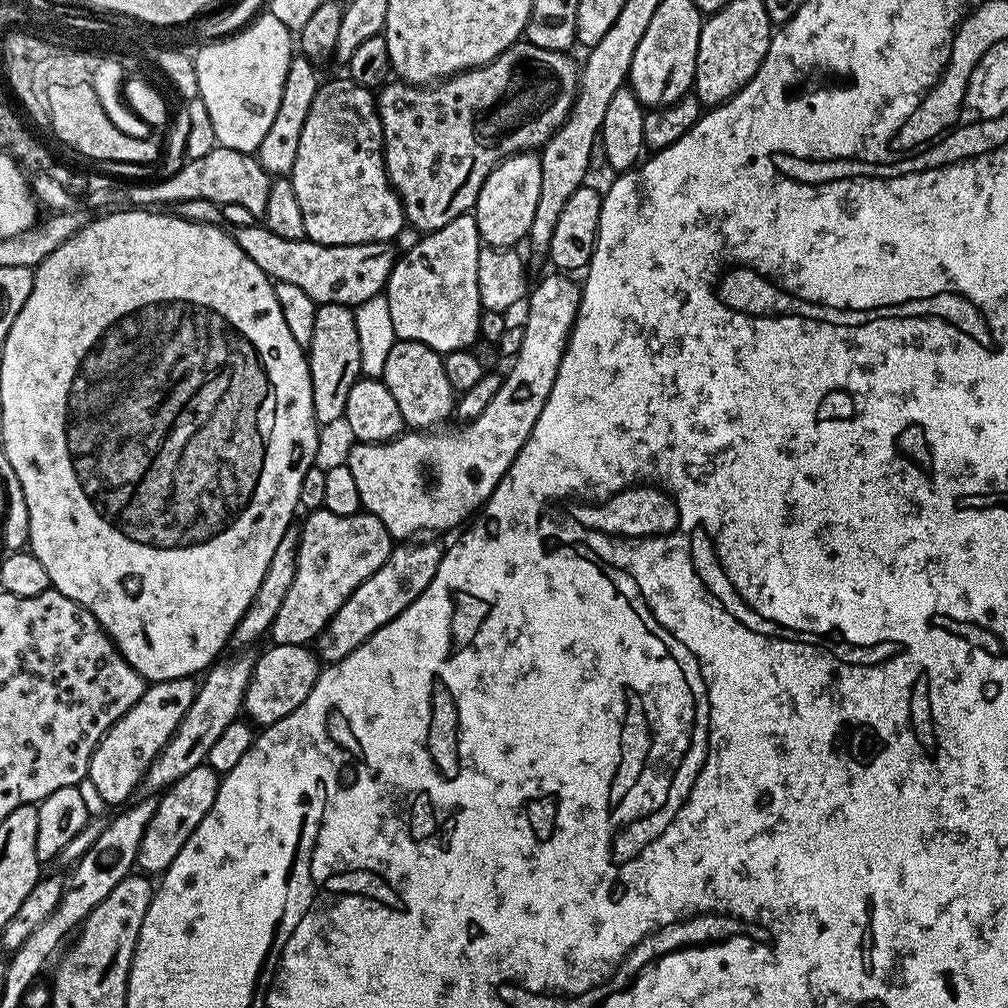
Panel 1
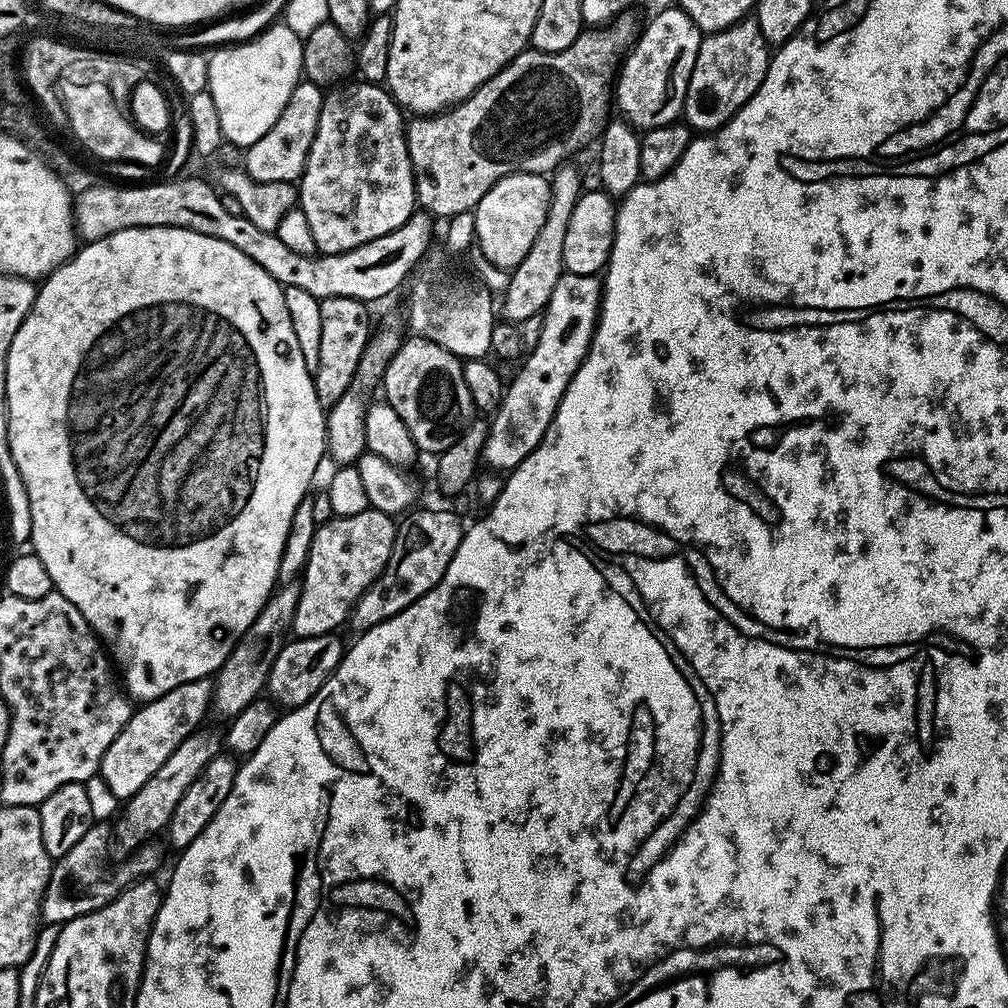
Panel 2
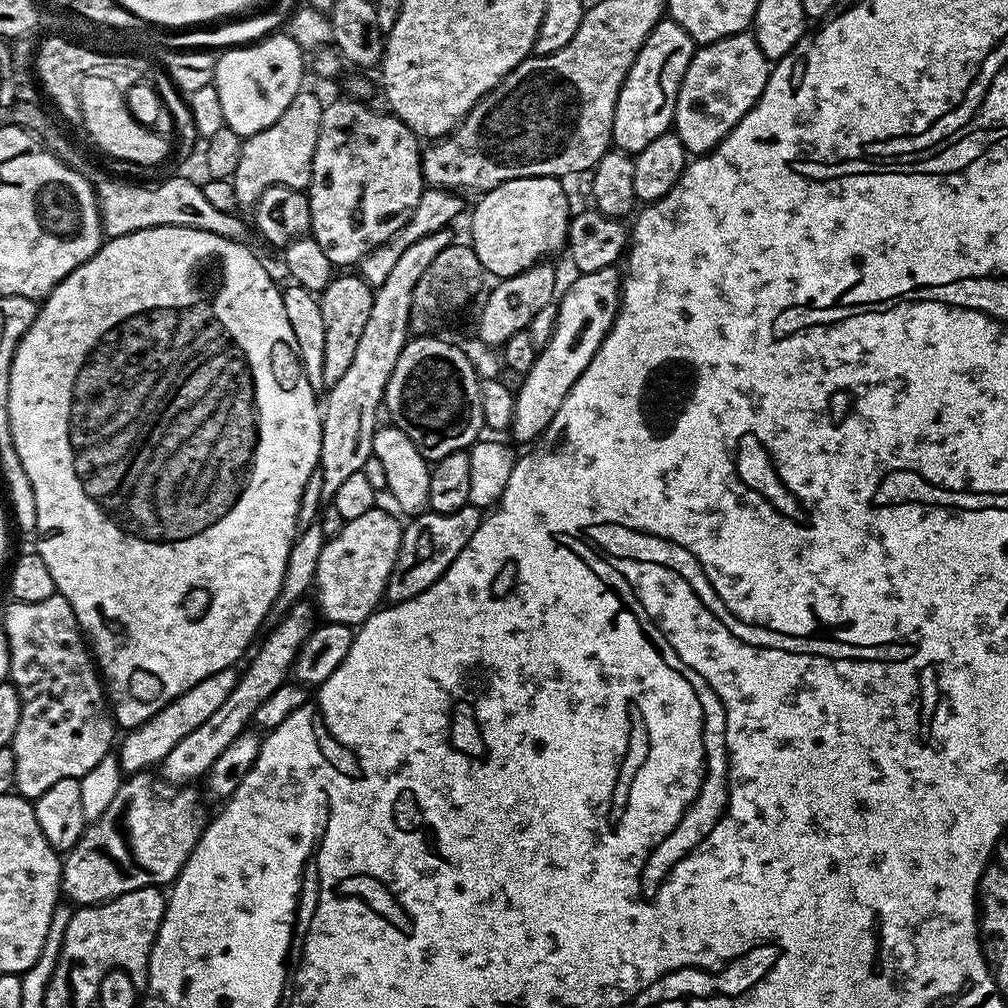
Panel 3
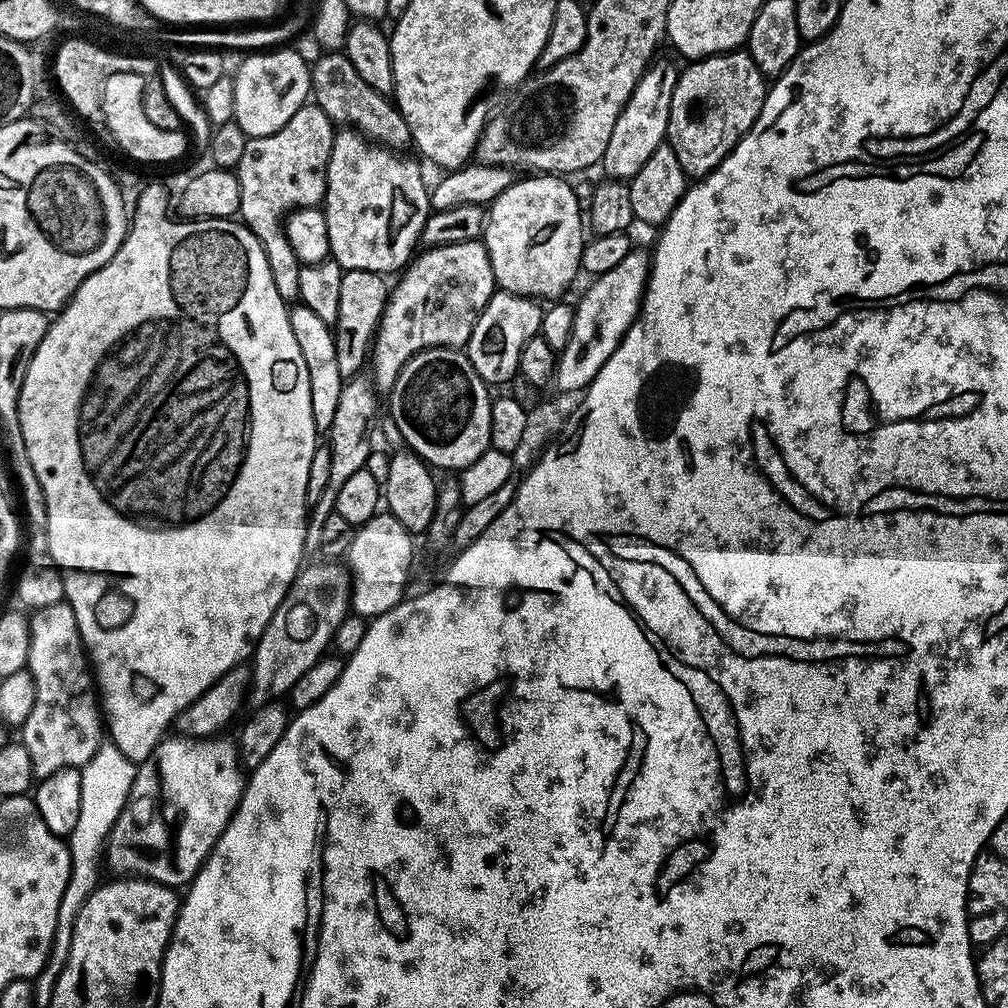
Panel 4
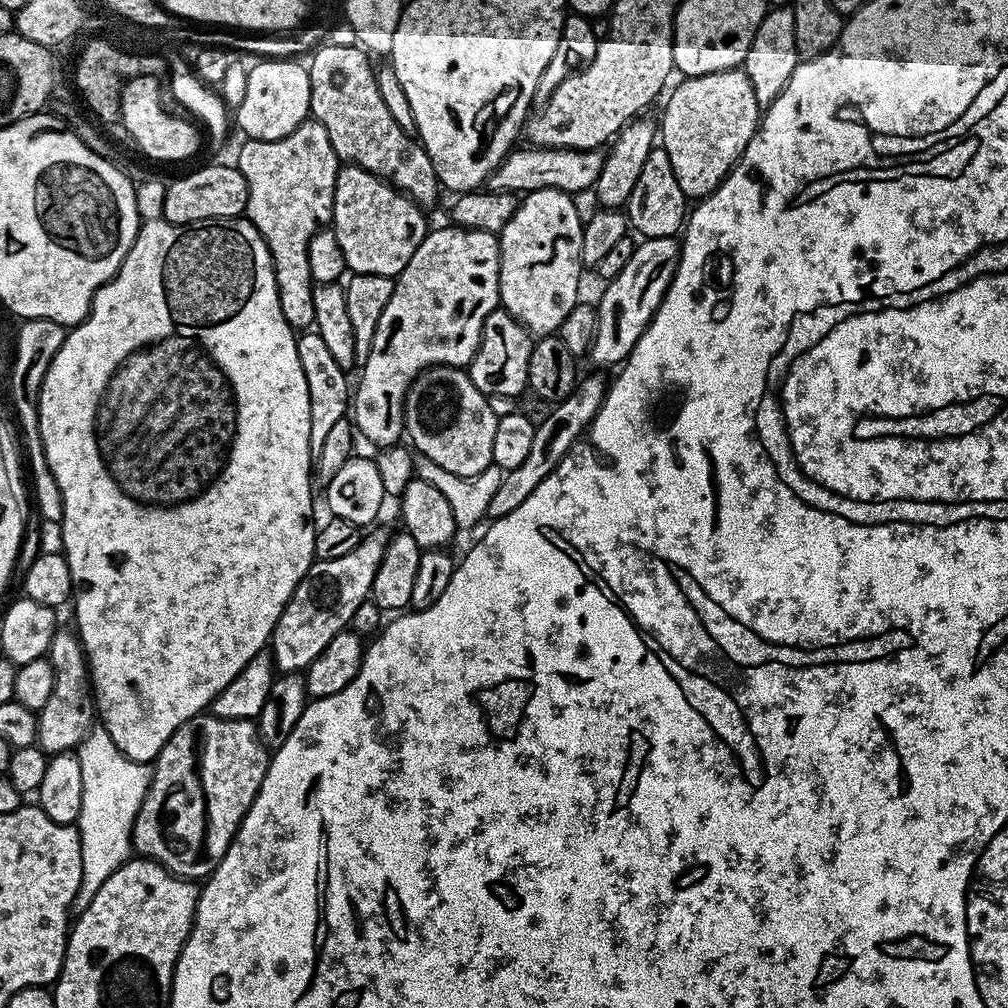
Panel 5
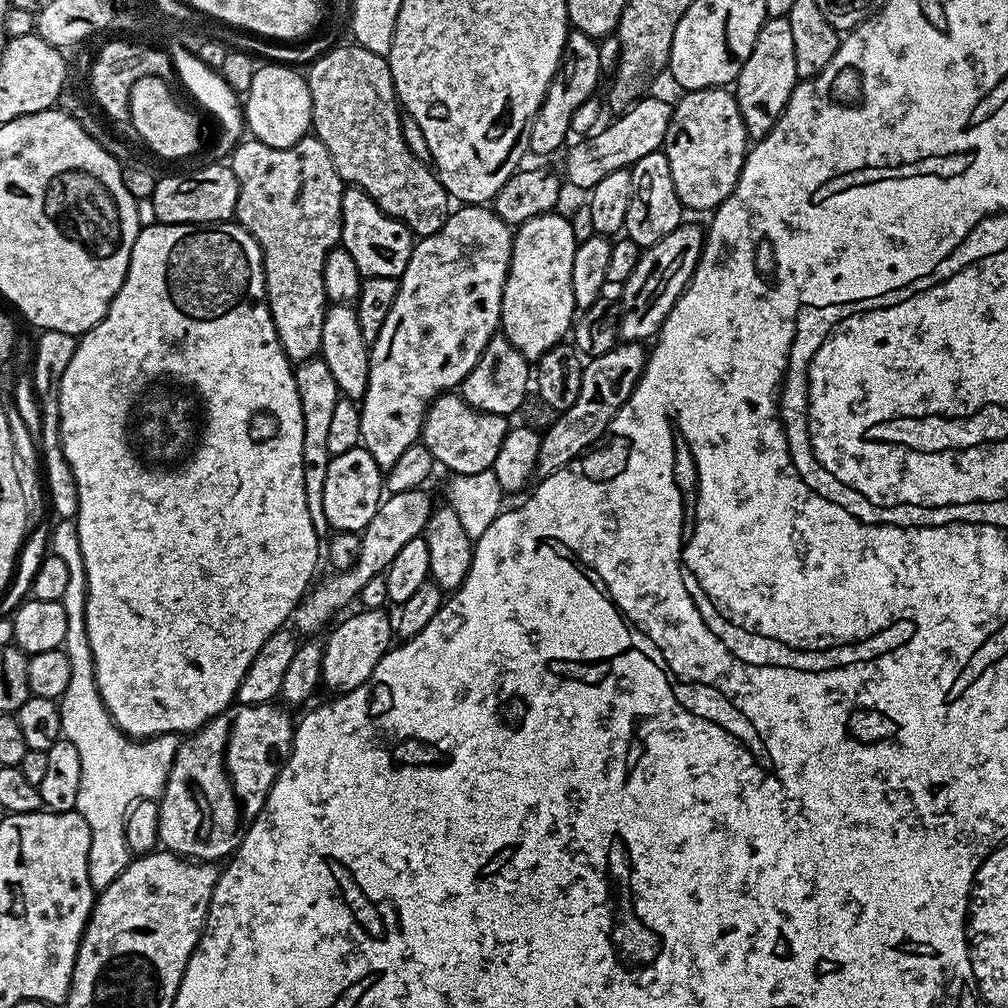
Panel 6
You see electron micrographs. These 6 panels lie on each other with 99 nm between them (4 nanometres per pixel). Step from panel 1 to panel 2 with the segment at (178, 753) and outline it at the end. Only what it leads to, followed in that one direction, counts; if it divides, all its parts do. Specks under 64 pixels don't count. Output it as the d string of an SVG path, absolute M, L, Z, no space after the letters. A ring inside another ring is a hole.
M296 580L283 583L269 596L258 617L250 624L250 628L227 656L226 662L215 673L210 709L214 716L216 714L222 717L222 720L229 720L263 693L267 687L269 670L287 641L300 596L300 583Z

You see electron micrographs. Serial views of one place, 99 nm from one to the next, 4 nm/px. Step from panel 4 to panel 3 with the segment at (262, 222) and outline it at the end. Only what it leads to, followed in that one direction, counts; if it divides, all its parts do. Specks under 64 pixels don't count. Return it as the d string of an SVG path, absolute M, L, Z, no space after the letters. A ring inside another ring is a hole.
M302 90L294 102L286 106L278 122L243 141L238 168L231 176L236 202L241 209L255 209L262 194L271 187L304 190L312 183L312 163L316 157L324 105L323 99L319 100L314 93Z

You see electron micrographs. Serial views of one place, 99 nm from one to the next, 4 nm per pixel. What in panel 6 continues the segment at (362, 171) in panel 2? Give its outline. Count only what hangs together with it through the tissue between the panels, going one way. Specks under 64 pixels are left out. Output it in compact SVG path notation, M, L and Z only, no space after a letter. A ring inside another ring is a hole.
M345 187L340 211L340 244L354 258L365 277L390 276L398 278L410 262L414 247L412 231L400 220L387 216L361 188Z

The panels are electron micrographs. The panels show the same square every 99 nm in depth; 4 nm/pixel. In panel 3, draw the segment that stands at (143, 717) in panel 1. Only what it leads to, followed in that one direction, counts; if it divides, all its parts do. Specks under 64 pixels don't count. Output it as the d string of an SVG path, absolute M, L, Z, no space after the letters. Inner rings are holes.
M230 667L226 670L218 670L218 674L210 674L210 678L202 678L202 682L198 682L198 686L194 686L190 690L186 690L186 694L174 698L174 702L170 702L165 708L158 710L158 714L154 714L154 718L131 729L125 735L128 737L125 740L123 737L118 744L118 759L121 769L128 774L155 769L166 758L166 754L170 754L170 750L174 750L174 746L178 746L178 742L182 742L182 738L186 738L186 734L190 734L190 730L198 730L198 726L202 726L202 722L206 722L206 718L210 718L210 714L214 714L214 710L218 710L218 706L222 706L222 702L226 702L226 698L230 698L234 686L241 677L241 673L236 671L235 667Z

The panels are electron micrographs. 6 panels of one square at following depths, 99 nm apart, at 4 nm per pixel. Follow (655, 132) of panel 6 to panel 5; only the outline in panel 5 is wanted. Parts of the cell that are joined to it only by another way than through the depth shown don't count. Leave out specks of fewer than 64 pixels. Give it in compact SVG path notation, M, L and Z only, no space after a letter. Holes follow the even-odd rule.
M513 147L488 177L486 184L491 191L527 194L543 188L557 188L559 192L573 194L593 187L598 174L602 174L605 153L599 148L520 147Z

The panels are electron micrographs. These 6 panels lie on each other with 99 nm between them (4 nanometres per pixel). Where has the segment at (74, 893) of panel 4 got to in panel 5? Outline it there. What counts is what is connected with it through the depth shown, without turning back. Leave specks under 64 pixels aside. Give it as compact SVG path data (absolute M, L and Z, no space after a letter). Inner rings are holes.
M102 726L93 727L78 749L82 766L82 810L78 827L82 842L82 882L78 894L70 905L79 914L90 906L94 894L102 890L102 882L114 874L130 859L132 847L132 823L136 821L148 784L152 781L149 765L131 760L125 749L114 746L110 734Z

